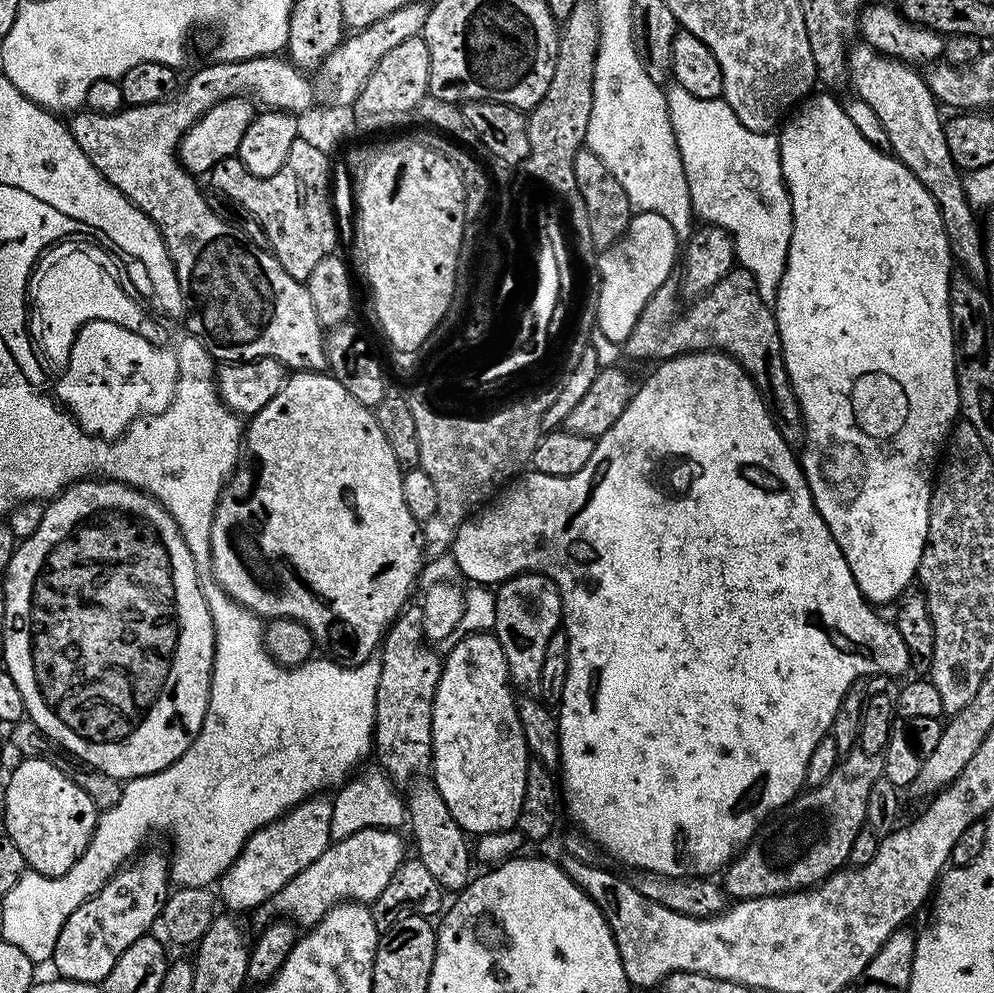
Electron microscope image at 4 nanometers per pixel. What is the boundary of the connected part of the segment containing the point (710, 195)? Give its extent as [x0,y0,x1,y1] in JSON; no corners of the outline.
[666,86,793,306]

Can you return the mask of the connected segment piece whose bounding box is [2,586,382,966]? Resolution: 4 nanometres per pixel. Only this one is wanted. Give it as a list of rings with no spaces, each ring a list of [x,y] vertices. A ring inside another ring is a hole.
[[[219,586],[209,587],[206,592],[208,598],[208,608],[212,611],[212,624],[216,627],[216,663],[212,674],[212,701],[209,703],[209,712],[206,714],[205,724],[202,726],[201,733],[198,734],[197,740],[190,746],[185,756],[177,761],[178,770],[174,770],[174,765],[168,769],[172,771],[172,782],[156,782],[156,793],[153,796],[140,796],[140,804],[132,804],[132,800],[118,800],[117,804],[109,810],[103,811],[97,819],[96,832],[92,836],[91,846],[84,852],[84,856],[71,868],[64,876],[50,877],[44,876],[41,872],[25,871],[24,875],[16,881],[16,884],[10,889],[8,895],[3,897],[4,904],[4,936],[3,943],[10,946],[18,946],[18,950],[22,950],[22,954],[26,954],[26,958],[30,958],[32,963],[37,966],[43,966],[44,963],[51,961],[56,955],[56,947],[58,946],[58,938],[62,934],[62,930],[66,926],[66,922],[70,922],[70,918],[75,914],[79,907],[101,893],[103,885],[100,883],[100,840],[104,840],[104,836],[108,836],[108,874],[110,879],[114,879],[116,874],[121,871],[129,862],[135,861],[136,854],[143,848],[151,836],[156,836],[161,832],[162,835],[168,836],[168,840],[172,843],[172,860],[170,856],[170,880],[177,889],[180,890],[208,890],[219,882],[223,876],[232,869],[234,862],[239,856],[244,853],[244,847],[252,840],[253,834],[261,832],[263,828],[267,828],[269,824],[276,823],[277,820],[288,815],[292,809],[303,804],[306,800],[319,797],[323,788],[335,789],[337,786],[343,785],[345,781],[353,775],[356,763],[363,758],[374,744],[374,733],[376,730],[376,701],[380,699],[380,689],[382,681],[376,676],[368,676],[368,668],[364,666],[345,666],[343,663],[337,662],[335,659],[327,658],[328,660],[319,660],[313,658],[306,664],[299,666],[288,667],[282,664],[277,664],[268,654],[266,647],[266,632],[262,627],[261,617],[256,613],[244,608],[236,600],[232,599],[223,588]],[[244,664],[252,673],[248,677],[240,676],[235,680],[236,672],[240,672],[244,668]],[[108,812],[112,815],[112,820],[120,820],[120,826],[108,826],[104,828],[104,824],[108,824]]]

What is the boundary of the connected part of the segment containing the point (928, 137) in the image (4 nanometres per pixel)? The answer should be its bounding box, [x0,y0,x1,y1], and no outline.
[848,43,976,214]

